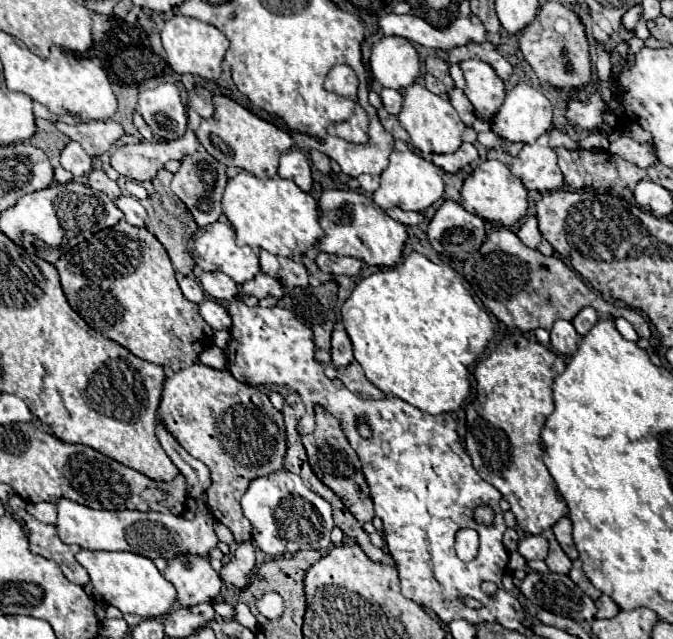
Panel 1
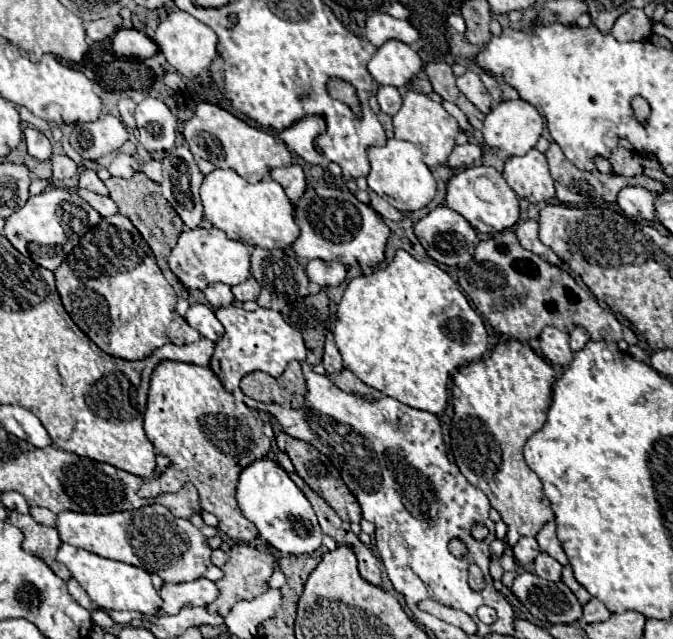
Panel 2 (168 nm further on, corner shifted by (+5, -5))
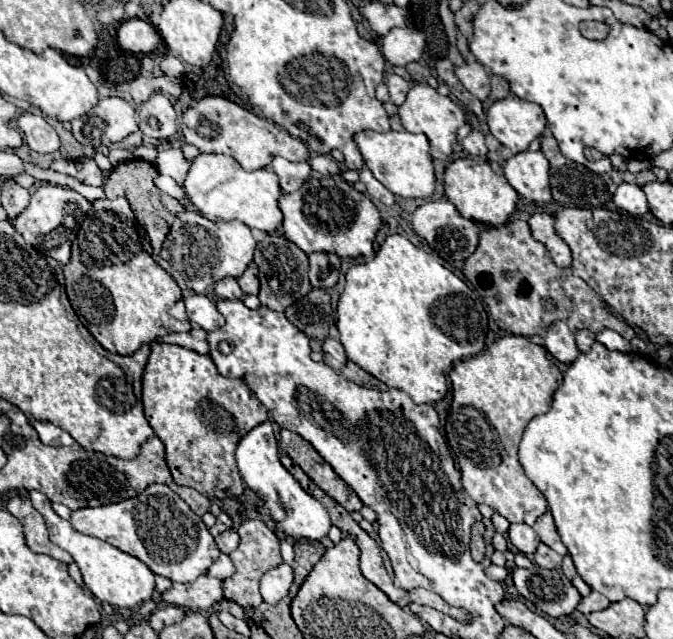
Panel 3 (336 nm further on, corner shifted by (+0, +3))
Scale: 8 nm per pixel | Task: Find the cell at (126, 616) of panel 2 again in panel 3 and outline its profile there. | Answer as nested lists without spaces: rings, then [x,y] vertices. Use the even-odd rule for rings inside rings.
[[[201,574],[195,582],[189,584],[175,582],[167,592],[161,594],[161,600],[165,604],[173,604],[187,610],[209,610],[221,598],[223,598],[221,580],[209,574]]]

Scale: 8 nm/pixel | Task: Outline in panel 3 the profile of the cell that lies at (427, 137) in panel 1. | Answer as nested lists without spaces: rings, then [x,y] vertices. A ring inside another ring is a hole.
[[[413,84],[413,88],[407,94],[407,100],[399,106],[399,116],[401,116],[401,124],[407,132],[421,132],[429,138],[431,144],[431,156],[437,160],[447,160],[451,156],[455,134],[457,128],[465,122],[465,114],[461,110],[459,104],[455,104],[449,96],[439,94],[435,88],[431,88],[429,84]]]

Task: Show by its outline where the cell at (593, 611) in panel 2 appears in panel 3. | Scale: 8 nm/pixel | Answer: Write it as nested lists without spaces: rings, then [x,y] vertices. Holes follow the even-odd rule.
[[[591,592],[587,598],[581,600],[581,604],[577,606],[577,610],[587,616],[587,614],[591,614],[591,612],[595,612],[595,610],[605,610],[609,604],[611,604],[611,602],[609,602],[603,594]]]

